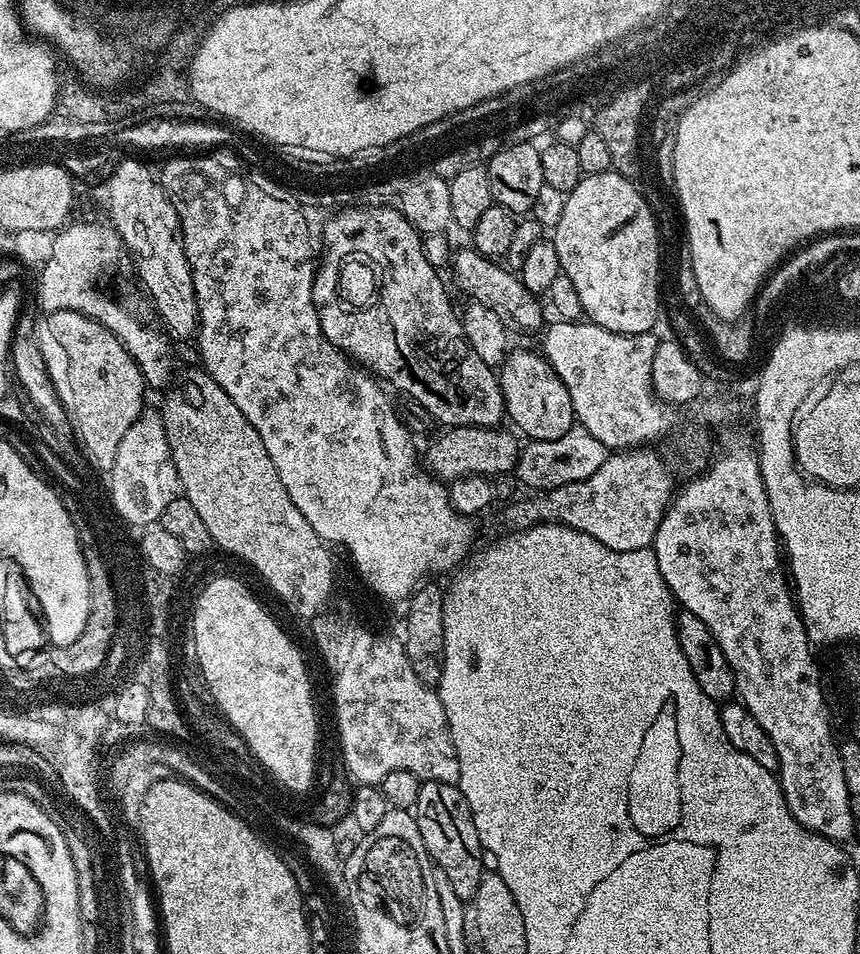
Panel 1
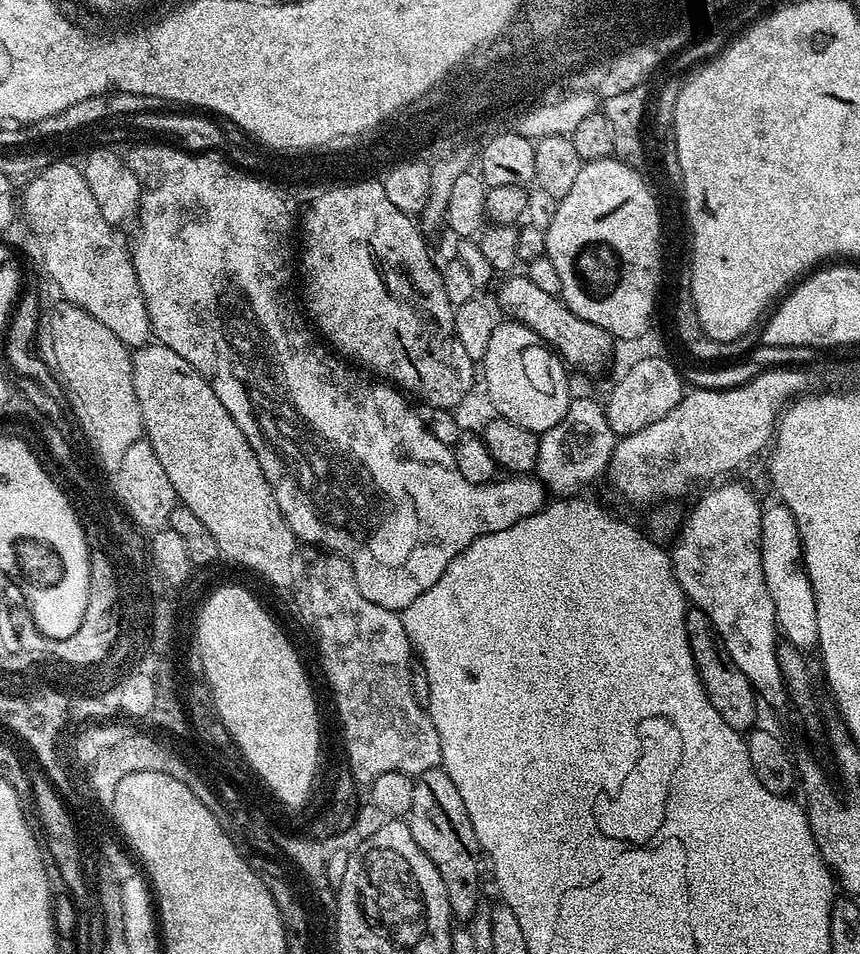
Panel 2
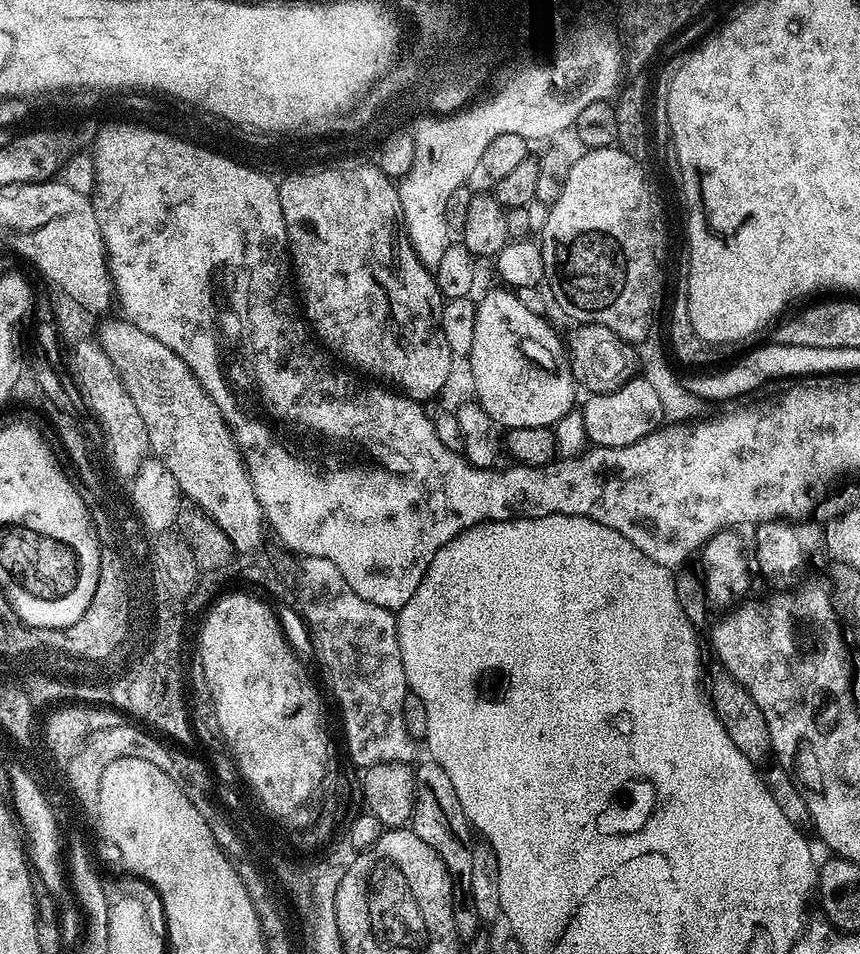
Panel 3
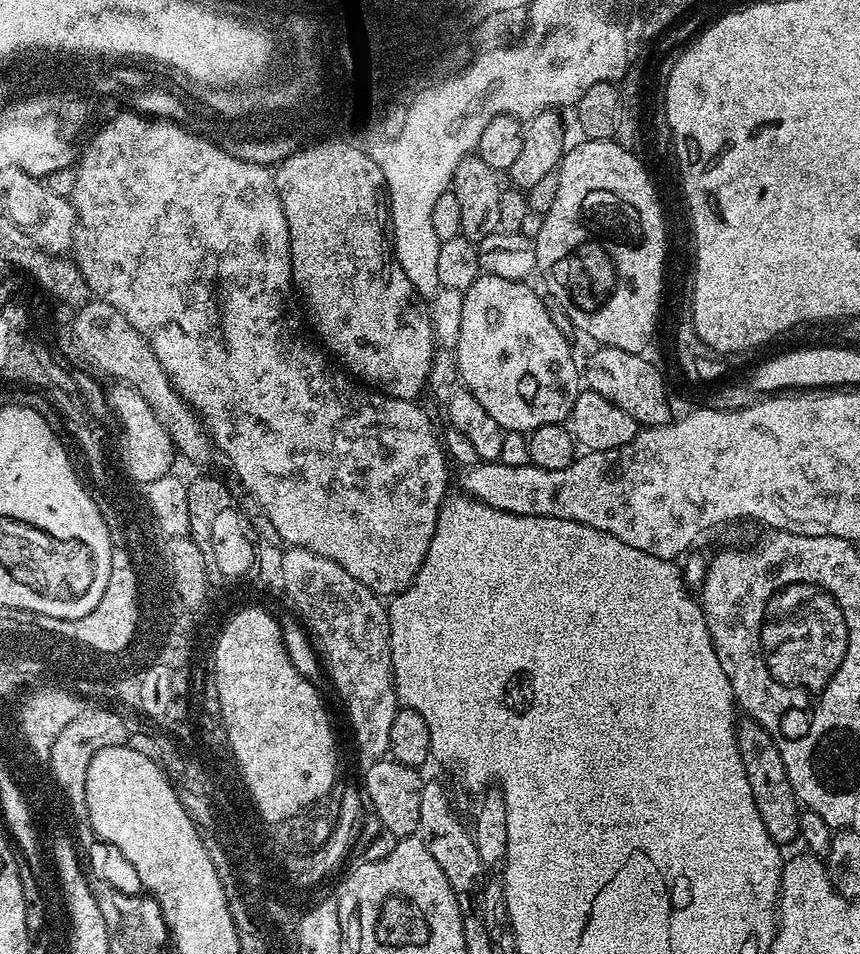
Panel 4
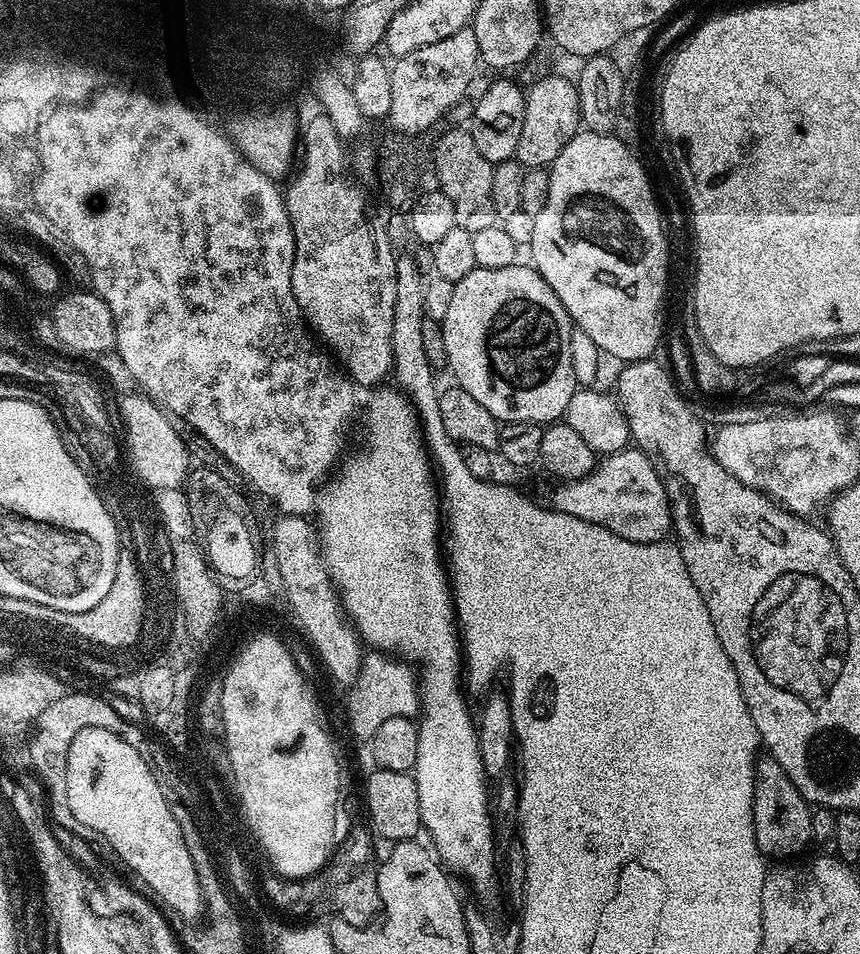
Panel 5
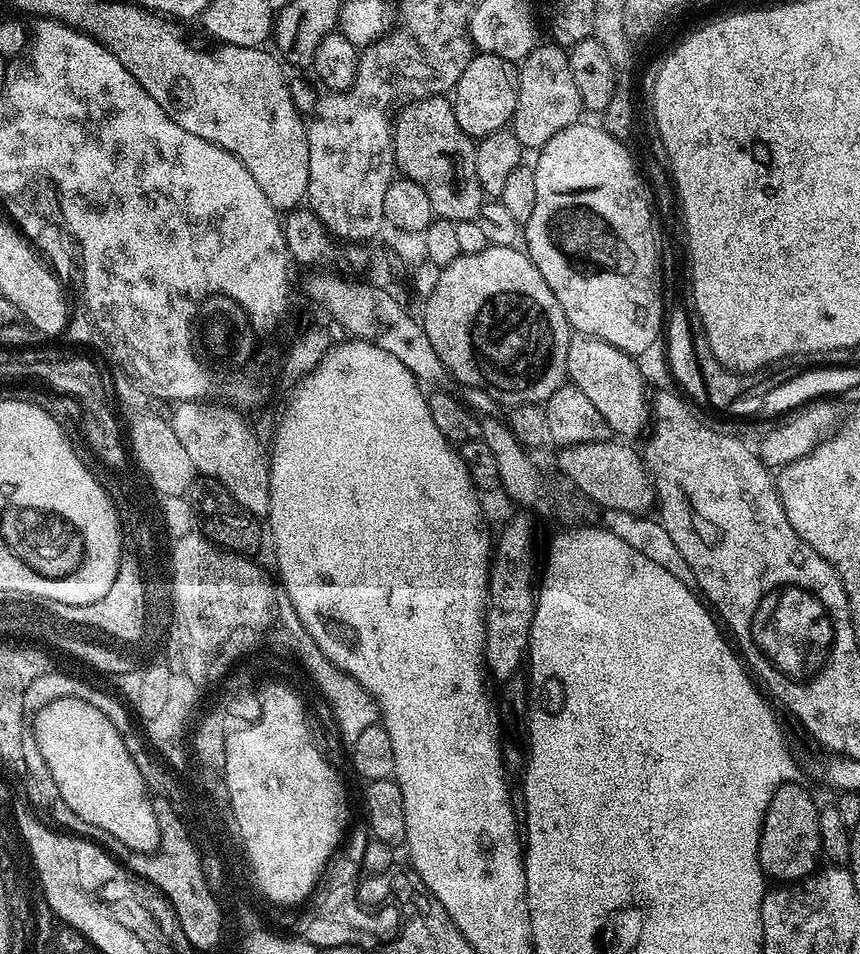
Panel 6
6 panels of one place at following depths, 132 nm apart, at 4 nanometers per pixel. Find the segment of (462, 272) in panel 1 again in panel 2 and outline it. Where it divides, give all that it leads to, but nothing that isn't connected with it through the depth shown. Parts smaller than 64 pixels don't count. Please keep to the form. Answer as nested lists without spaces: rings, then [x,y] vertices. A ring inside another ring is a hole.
[[[508,274],[503,277],[500,289],[496,292],[496,300],[505,312],[509,321],[525,324],[538,338],[543,340],[565,365],[573,369],[585,368],[588,372],[596,372],[608,360],[612,352],[614,338],[602,326],[594,326],[594,322],[586,322],[578,318],[567,308],[563,300],[554,294],[546,294],[546,290],[534,286],[526,274]]]

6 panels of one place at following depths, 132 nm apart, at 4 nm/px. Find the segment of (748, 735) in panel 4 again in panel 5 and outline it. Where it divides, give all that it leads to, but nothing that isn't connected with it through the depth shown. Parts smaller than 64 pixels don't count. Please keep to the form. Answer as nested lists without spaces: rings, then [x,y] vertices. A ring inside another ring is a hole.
[[[767,754],[761,755],[756,761],[756,789],[752,795],[752,825],[756,835],[756,845],[761,854],[766,858],[772,858],[772,856],[799,857],[796,855],[807,844],[811,845],[813,843],[812,813],[813,809],[798,790],[798,786],[794,786],[794,782],[790,782],[786,770],[782,770],[782,766],[778,766],[774,757]]]

